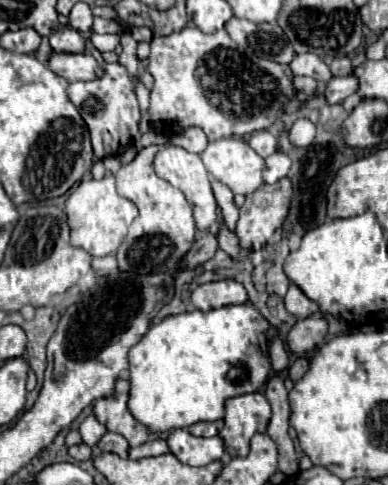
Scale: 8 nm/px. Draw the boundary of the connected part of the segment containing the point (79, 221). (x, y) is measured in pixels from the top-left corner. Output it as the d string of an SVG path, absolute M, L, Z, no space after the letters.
M104 176L102 180L92 178L78 184L66 200L66 216L70 226L70 244L84 248L90 256L108 256L120 248L128 226L138 216L138 210L134 208L134 202L116 192L114 176Z

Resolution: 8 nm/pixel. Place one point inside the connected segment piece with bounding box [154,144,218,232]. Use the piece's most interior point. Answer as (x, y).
(184, 170)

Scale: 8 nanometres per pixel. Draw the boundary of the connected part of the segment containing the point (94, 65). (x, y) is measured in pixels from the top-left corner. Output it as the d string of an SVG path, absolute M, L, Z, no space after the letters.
M52 54L48 66L68 82L90 82L102 76L102 66L90 54Z

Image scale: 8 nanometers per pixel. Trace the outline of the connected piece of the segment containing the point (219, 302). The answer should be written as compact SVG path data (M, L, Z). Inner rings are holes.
M218 280L218 282L208 282L200 284L196 290L192 290L192 304L198 310L212 310L228 304L244 304L248 298L246 290L242 284L236 280Z

